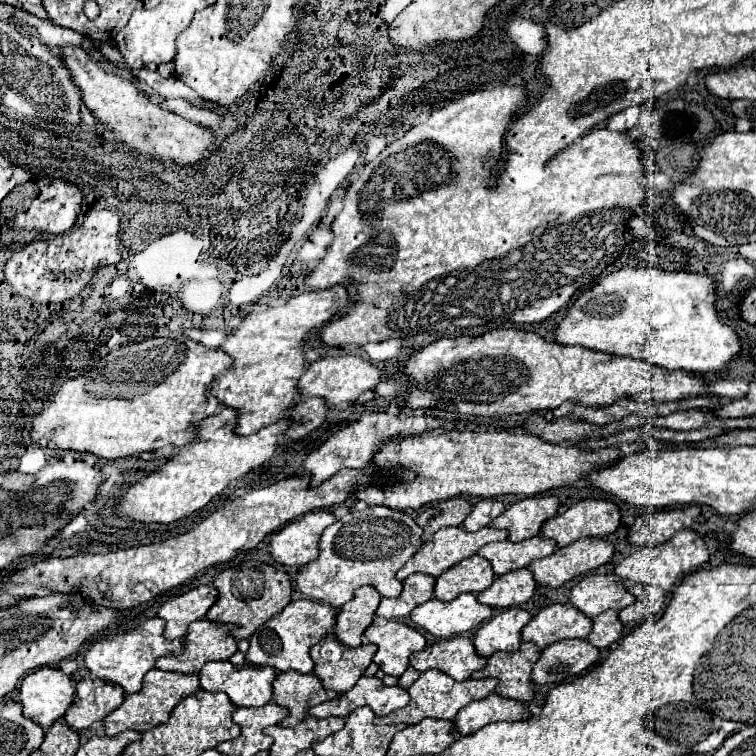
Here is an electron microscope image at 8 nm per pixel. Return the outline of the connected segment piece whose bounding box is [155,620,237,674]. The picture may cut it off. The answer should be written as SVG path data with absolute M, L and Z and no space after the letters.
M197 620L189 624L183 652L177 656L157 658L155 668L163 672L197 674L205 662L229 660L237 652L237 640L229 634L231 630L231 624L213 624L209 620Z

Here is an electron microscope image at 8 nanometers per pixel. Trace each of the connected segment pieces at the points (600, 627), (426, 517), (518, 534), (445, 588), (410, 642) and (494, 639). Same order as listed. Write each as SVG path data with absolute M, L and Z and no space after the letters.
M613 610L601 612L599 616L593 618L593 630L587 636L587 642L599 650L609 648L613 642L617 642L621 638L621 630L623 630L623 624L619 622L617 612L613 612Z
M451 498L451 500L425 508L419 514L417 524L423 530L429 528L429 530L437 532L439 528L445 528L445 526L461 526L469 512L471 512L471 504L465 498Z
M535 496L511 504L501 516L497 516L491 526L509 532L511 542L521 542L539 534L545 520L557 514L559 500L555 496Z
M475 554L475 556L461 560L453 568L449 568L447 572L443 572L435 580L433 594L437 600L449 602L449 600L457 598L457 594L461 594L461 592L479 594L479 592L487 590L491 586L493 578L495 578L495 574L491 570L489 560Z
M383 622L371 624L365 630L365 638L377 644L377 654L373 662L391 676L401 676L409 666L409 656L425 648L425 638L415 628L409 628L401 622Z
M509 608L479 626L473 644L479 656L491 656L497 650L513 652L521 646L521 630L531 620L531 614L521 608Z

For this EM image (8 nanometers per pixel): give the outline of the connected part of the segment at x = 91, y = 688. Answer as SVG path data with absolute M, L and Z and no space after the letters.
M99 678L79 680L75 684L75 692L75 700L65 712L65 720L73 730L89 728L95 722L101 722L125 698L121 686Z

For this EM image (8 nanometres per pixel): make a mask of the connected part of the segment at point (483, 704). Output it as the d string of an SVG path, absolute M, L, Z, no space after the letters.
M491 694L489 698L469 702L453 720L453 732L459 732L461 736L473 734L479 728L491 724L491 722L517 722L529 718L527 708L521 702L513 702L509 698Z

